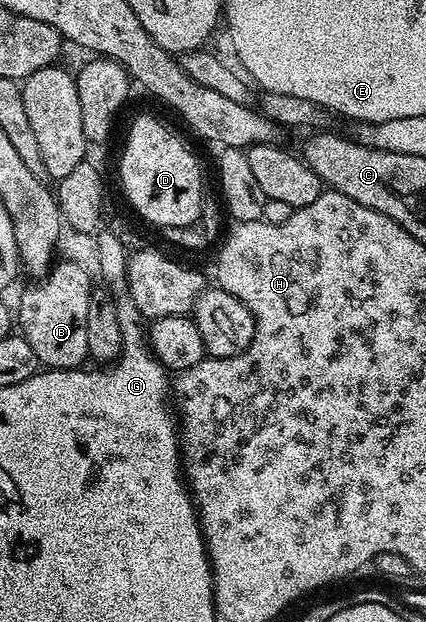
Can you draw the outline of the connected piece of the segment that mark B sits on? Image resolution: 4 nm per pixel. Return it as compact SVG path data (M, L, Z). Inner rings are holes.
M56 261L51 269L38 279L23 295L19 298L19 310L17 306L17 326L21 331L23 338L29 340L29 348L37 356L37 360L46 369L66 370L75 372L80 369L83 361L88 361L89 339L85 332L85 316L89 316L89 300L93 283L87 275L87 270L83 266L78 266L75 262Z

